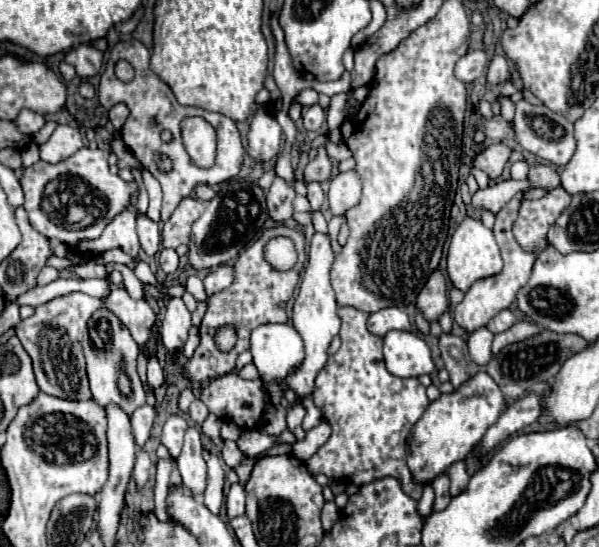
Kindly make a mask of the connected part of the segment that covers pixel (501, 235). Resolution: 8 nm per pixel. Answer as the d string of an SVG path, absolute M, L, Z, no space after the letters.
M516 193L498 213L496 213L496 223L494 223L494 237L496 237L496 243L502 251L502 259L504 259L504 267L500 273L492 275L492 277L484 277L484 279L478 279L472 283L472 287L466 291L466 297L462 299L462 303L456 305L454 309L454 321L464 327L468 333L476 331L478 327L484 327L498 311L502 309L508 309L514 299L516 299L516 291L520 287L526 285L528 277L530 277L530 271L534 267L534 261L536 261L536 255L530 253L530 251L524 251L518 241L514 239L514 233L512 233L512 225L518 217L518 209L520 209L520 203L522 203L522 197L524 193Z

